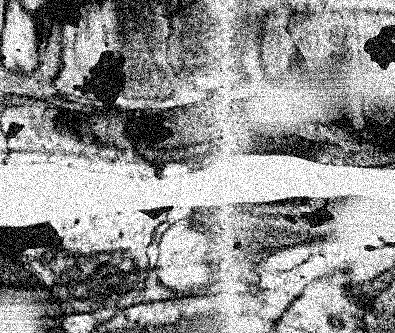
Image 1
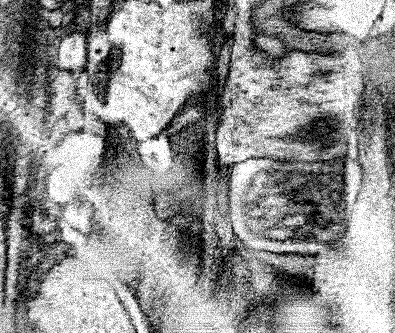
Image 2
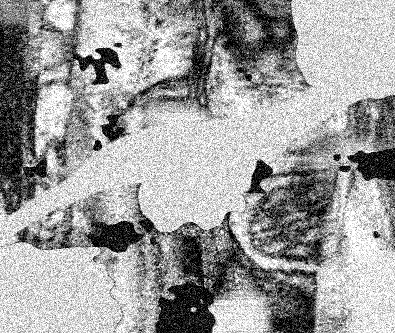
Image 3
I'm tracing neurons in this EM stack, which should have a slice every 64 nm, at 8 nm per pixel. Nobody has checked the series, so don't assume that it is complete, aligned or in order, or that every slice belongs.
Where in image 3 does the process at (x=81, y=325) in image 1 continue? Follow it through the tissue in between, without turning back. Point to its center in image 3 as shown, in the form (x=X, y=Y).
(x=59, y=14)

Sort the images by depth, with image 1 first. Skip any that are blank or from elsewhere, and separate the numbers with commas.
1, 2, 3

